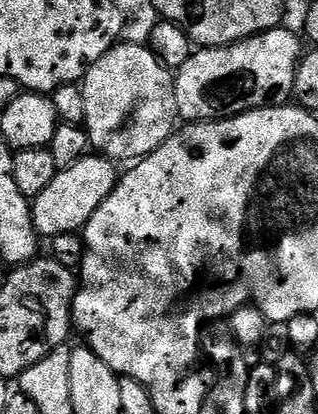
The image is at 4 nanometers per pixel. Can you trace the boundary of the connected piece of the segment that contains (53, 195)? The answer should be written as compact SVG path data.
M86 154L79 162L75 162L75 166L60 169L55 182L51 182L51 186L47 186L47 190L43 190L43 194L39 194L31 202L38 237L52 238L64 232L81 232L91 218L91 214L95 214L97 207L106 200L111 194L111 190L117 185L119 179L117 168L118 165L114 161L100 154Z

